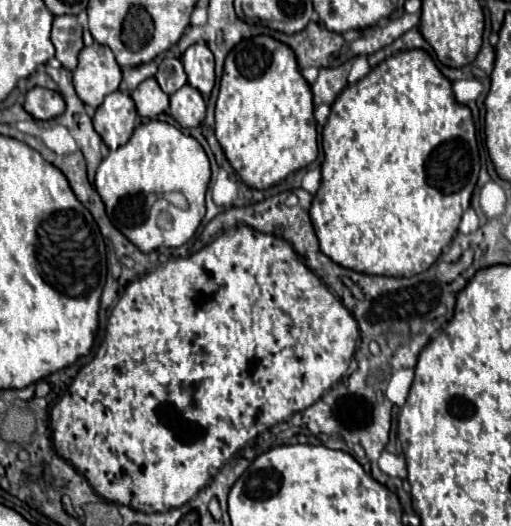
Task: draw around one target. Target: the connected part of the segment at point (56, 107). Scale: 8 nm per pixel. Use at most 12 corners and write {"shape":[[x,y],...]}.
{"shape":[[47,88],[27,92],[23,108],[37,120],[63,114],[65,100]]}

